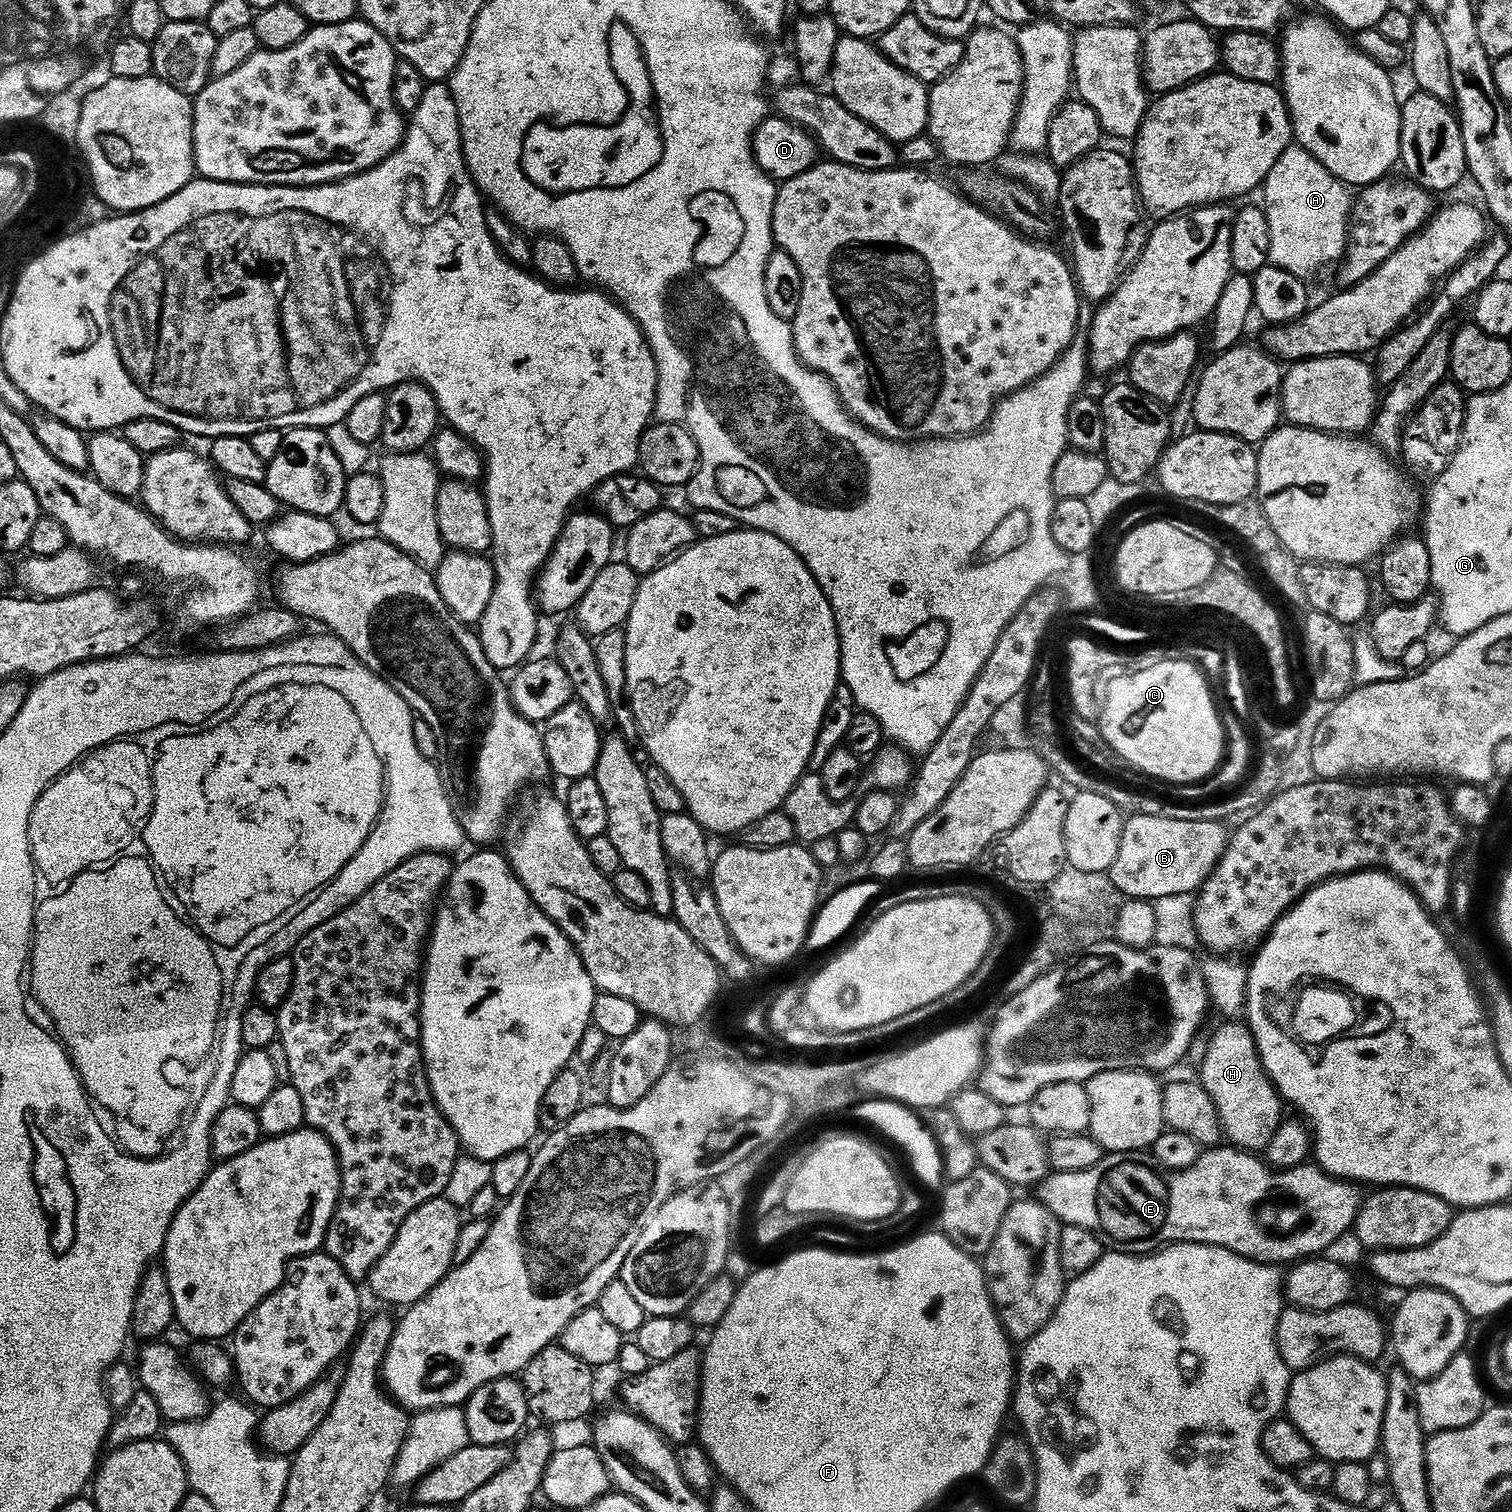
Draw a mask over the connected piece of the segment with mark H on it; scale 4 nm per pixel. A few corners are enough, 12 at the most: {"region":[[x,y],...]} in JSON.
{"region":[[1247,1023],[1212,1036],[1198,1083],[1223,1135],[1265,1151],[1285,1105]]}

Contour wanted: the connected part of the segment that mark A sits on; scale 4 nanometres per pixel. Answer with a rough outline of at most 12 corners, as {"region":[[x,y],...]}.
{"region":[[1290,146],[1262,185],[1271,267],[1311,281],[1348,249],[1354,192]]}

